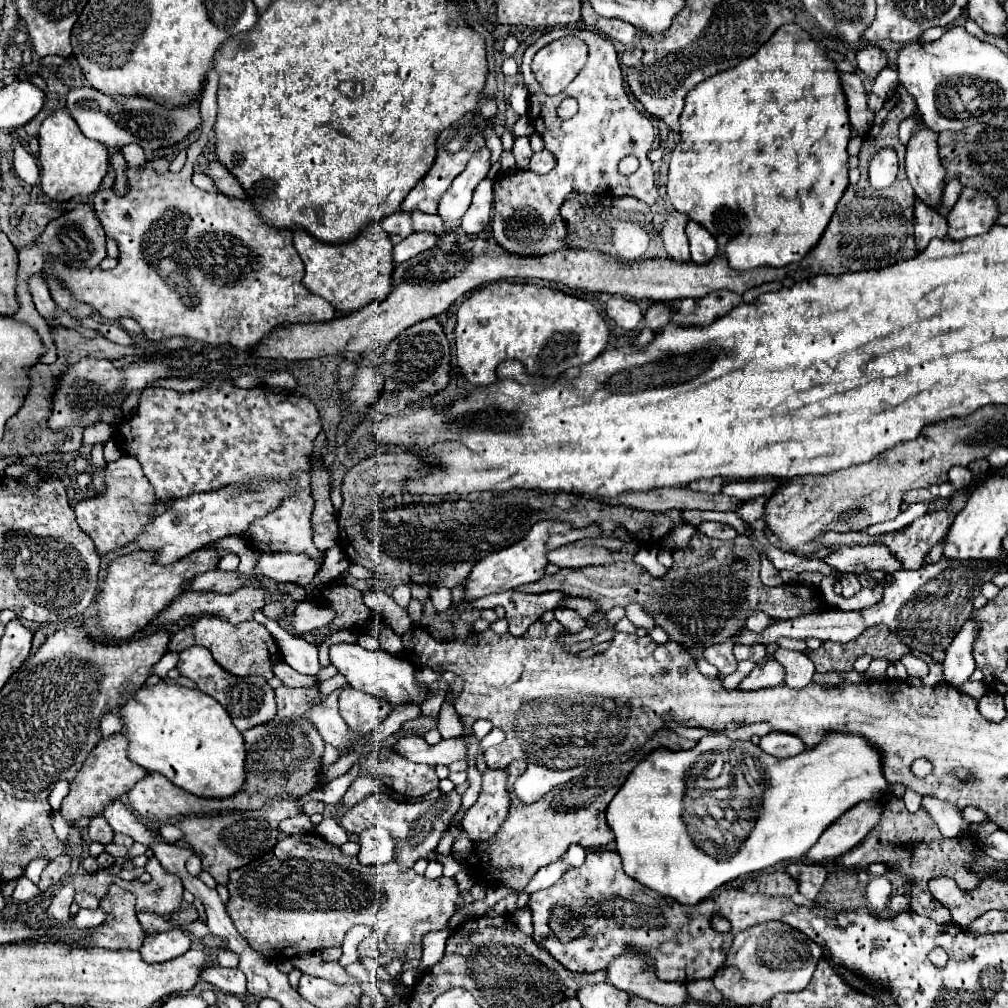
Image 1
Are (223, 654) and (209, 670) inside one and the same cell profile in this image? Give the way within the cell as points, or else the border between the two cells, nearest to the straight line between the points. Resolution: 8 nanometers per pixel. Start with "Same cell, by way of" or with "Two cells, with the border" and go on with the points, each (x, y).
Two cells, with the border (179, 654), (194, 646), (204, 647), (207, 648), (207, 651), (211, 652), (214, 660), (226, 672), (239, 677), (261, 676), (268, 681)

